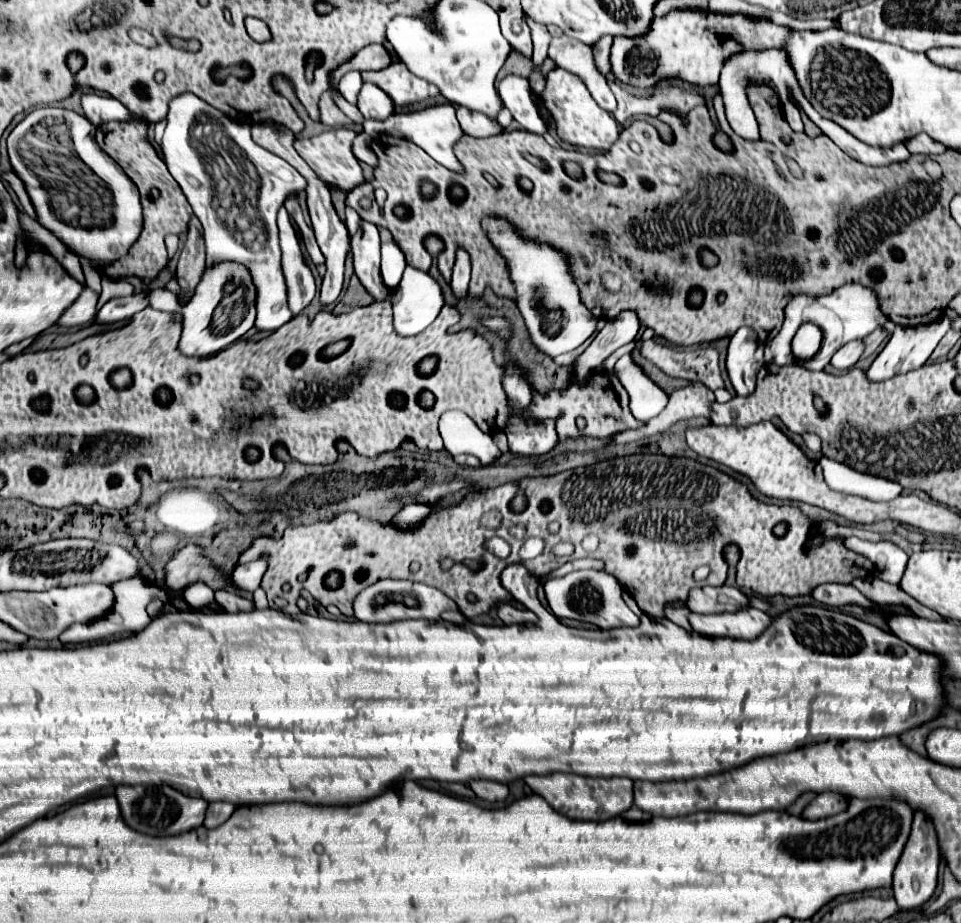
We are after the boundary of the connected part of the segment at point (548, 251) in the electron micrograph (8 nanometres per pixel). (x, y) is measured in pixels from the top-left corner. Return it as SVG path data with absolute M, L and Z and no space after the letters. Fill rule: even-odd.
M485 218L483 228L487 230L491 242L501 250L503 258L509 260L507 266L519 290L517 306L525 318L531 342L551 358L575 350L579 344L583 344L595 332L597 318L579 300L579 290L569 276L565 254L553 250L547 244L537 244L521 238L515 228L501 218ZM547 312L559 312L561 318L547 316Z

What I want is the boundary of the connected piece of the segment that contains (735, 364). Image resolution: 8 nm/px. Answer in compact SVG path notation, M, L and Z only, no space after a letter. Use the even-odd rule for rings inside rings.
M739 328L729 342L727 374L739 396L749 396L755 390L755 378L763 366L763 348L751 328Z

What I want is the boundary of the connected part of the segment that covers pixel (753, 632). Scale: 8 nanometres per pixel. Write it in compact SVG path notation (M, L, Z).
M747 608L733 614L689 614L689 622L695 632L703 636L725 636L739 640L755 640L765 628L771 624L771 616L757 610Z

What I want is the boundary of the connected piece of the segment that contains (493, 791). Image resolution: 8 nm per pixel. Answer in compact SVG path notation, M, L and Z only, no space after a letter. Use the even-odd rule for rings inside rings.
M473 780L469 782L471 790L481 798L481 800L487 800L487 802L499 802L499 800L505 800L507 794L509 794L509 788L505 784L499 784L499 782L491 782L491 780Z

